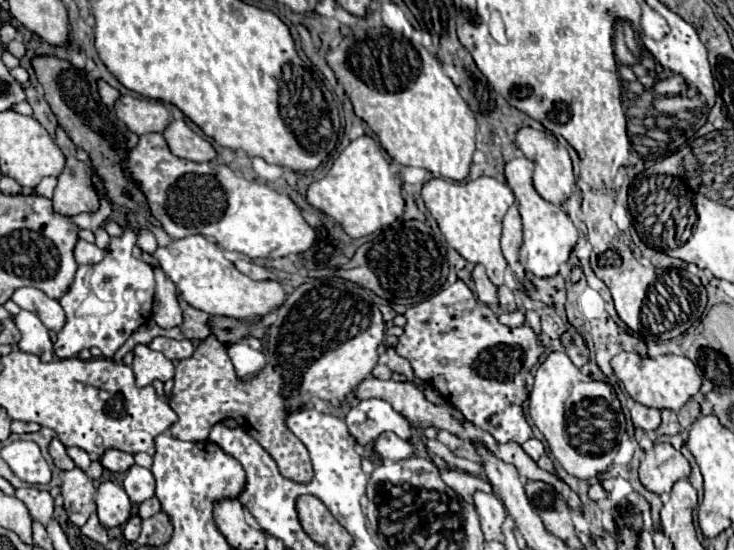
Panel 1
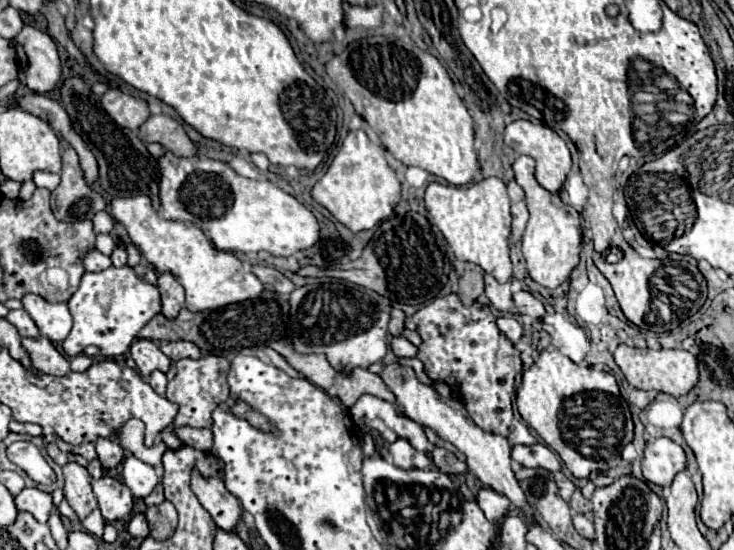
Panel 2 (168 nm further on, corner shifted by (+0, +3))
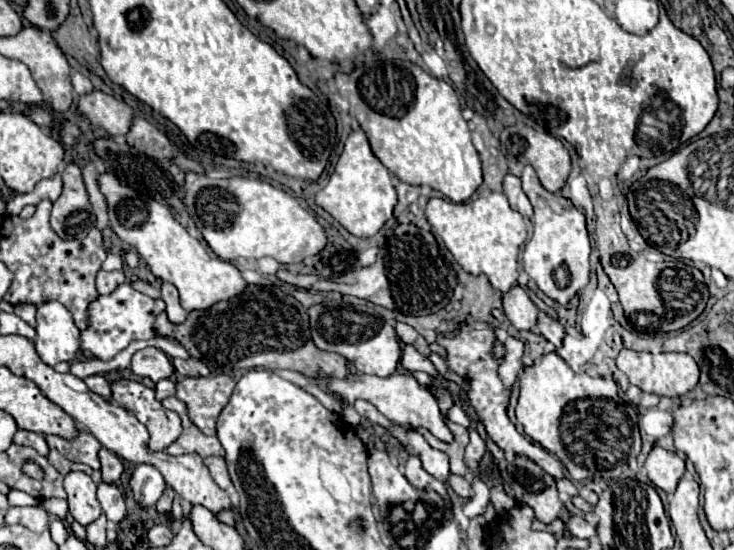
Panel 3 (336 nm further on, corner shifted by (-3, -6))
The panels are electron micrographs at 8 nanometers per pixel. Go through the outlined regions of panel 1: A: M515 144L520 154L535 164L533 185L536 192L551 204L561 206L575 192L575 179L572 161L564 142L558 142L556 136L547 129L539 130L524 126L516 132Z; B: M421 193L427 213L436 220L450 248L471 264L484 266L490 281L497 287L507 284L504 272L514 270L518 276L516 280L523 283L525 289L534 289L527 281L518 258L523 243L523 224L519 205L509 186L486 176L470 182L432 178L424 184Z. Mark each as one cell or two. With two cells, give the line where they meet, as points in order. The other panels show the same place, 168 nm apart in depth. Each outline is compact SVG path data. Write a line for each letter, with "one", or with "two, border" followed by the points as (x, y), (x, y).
A: one
B: two, border (514, 200), (503, 216), (500, 234), (501, 252), (509, 269)

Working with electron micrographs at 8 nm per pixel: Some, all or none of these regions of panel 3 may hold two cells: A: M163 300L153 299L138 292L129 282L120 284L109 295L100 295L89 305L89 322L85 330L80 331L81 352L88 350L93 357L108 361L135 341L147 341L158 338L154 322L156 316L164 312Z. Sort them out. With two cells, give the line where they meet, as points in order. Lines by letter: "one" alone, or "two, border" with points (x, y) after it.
A: one

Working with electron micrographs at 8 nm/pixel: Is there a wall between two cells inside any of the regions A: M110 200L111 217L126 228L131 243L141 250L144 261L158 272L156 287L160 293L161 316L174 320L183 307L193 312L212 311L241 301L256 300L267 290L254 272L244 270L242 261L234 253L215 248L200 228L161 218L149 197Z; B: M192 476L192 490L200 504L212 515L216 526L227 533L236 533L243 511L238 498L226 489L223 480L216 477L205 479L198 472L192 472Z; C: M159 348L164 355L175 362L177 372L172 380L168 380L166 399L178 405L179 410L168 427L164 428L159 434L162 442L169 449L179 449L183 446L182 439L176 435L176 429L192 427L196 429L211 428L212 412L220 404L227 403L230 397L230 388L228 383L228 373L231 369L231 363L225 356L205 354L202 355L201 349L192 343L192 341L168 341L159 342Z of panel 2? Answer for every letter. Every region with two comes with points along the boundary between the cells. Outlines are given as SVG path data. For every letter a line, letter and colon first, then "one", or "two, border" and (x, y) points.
A: two, border (158, 272), (169, 272), (179, 282), (184, 289), (184, 306)
B: one
C: two, border (202, 355), (195, 359), (189, 357), (181, 358), (175, 362)

